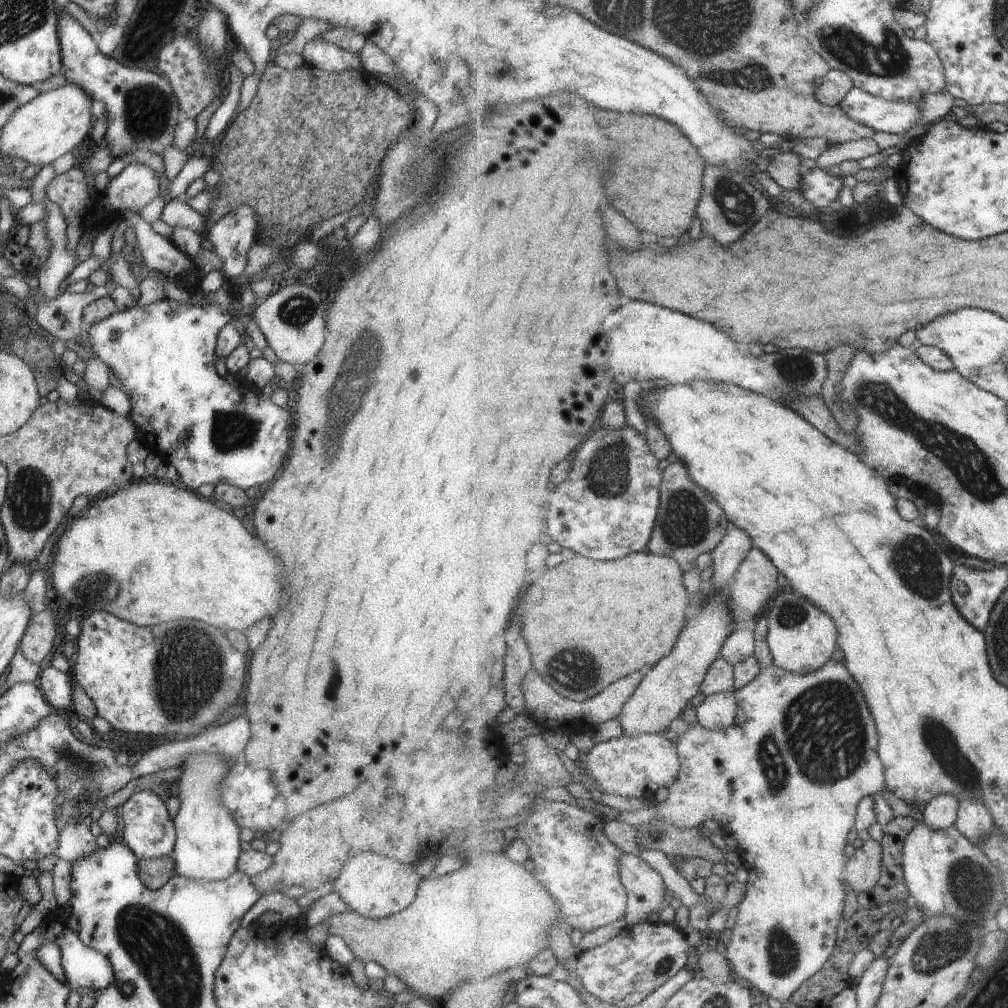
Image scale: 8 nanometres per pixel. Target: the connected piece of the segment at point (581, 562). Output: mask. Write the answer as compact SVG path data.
M649 550L640 553L630 554L622 559L614 561L598 561L577 554L572 559L564 559L556 567L545 570L537 577L532 577L530 583L523 593L524 602L520 607L522 620L522 638L528 644L534 669L563 697L571 700L581 701L593 698L601 694L608 686L617 682L624 676L656 665L662 658L671 654L671 651L678 644L679 637L688 623L691 602L689 593L683 584L683 569L680 564L671 557L657 556Z

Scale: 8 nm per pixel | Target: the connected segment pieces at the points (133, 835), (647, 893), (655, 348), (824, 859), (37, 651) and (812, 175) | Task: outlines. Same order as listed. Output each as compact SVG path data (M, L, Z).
M142 790L134 793L121 806L121 824L118 834L131 852L139 859L152 859L172 852L175 842L174 822L169 817L164 802L154 793Z
M623 853L619 859L622 881L628 890L626 922L629 926L645 923L651 912L659 912L667 894L661 874L636 855Z
M632 299L607 317L610 368L621 386L629 382L642 385L665 380L683 384L703 379L721 383L737 383L783 403L783 395L819 395L827 380L827 360L819 353L785 349L759 357L743 356L735 342L713 324L694 316L671 310L655 303Z
M829 661L821 670L804 675L783 670L773 664L770 668L763 669L761 674L749 686L746 686L738 693L735 692L735 694L737 694L738 702L741 704L741 708L745 710L747 716L747 724L743 726L743 734L747 734L745 736L745 740L747 741L730 742L729 730L725 730L725 732L712 731L711 729L702 727L700 724L690 727L685 734L681 734L678 740L674 742L682 758L682 767L678 780L668 788L669 796L667 800L661 802L654 809L644 808L641 811L619 811L590 798L575 798L568 793L566 787L562 786L546 787L538 793L533 793L533 795L535 799L541 798L549 802L578 806L584 811L590 811L599 818L605 819L606 822L625 822L625 824L631 826L642 825L643 823L650 823L651 821L659 819L669 821L680 829L692 829L697 827L701 828L701 824L705 824L707 820L716 820L725 834L732 835L738 842L738 850L746 862L744 868L749 871L748 879L745 882L745 898L737 906L738 915L732 929L731 942L727 946L727 958L732 964L736 978L744 978L760 992L787 1005L791 1002L794 992L799 990L799 987L803 986L806 980L813 978L827 964L827 961L830 960L834 953L835 942L837 942L837 928L841 924L843 910L845 910L845 900L847 898L847 890L845 890L846 864L849 860L845 857L847 838L849 838L851 830L856 828L859 803L865 797L874 797L888 788L886 783L886 769L878 753L879 746L877 746L877 740L879 740L879 736L877 736L875 720L871 716L871 710L867 706L867 700L863 696L861 686L849 674L849 670L845 668L845 664Z
M42 606L30 614L26 629L19 639L18 647L25 660L39 665L51 650L53 638L55 638L53 616Z
M818 168L806 170L800 182L804 199L820 211L829 211L829 204L839 198L843 187L841 176L831 176Z

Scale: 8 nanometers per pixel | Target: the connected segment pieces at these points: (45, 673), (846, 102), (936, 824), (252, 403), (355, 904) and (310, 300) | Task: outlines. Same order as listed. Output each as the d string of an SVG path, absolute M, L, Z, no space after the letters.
M43 666L41 674L39 673L36 685L41 694L45 695L46 703L53 710L71 709L71 693L73 688L69 680L70 678L65 673L52 666Z
M854 85L838 106L852 121L875 131L903 135L919 122L918 102L891 102Z
M951 794L935 797L924 808L922 820L929 828L936 831L950 829L958 820L960 800Z
M163 297L161 301L155 301L143 306L133 304L131 307L127 307L121 311L113 311L107 318L98 320L93 324L90 324L87 328L88 342L90 348L103 364L106 364L111 372L115 375L115 378L119 380L120 384L125 387L128 397L131 401L130 411L127 416L129 420L134 424L136 428L136 440L147 448L154 456L158 456L159 460L163 463L171 464L177 470L181 482L189 488L190 491L195 491L197 486L201 484L219 484L229 483L233 486L238 486L245 490L249 486L259 488L260 484L267 482L267 480L273 479L275 472L279 472L277 468L281 466L283 456L288 452L288 446L290 445L290 434L293 428L293 412L290 409L282 409L275 406L270 401L270 398L266 398L260 391L243 385L242 388L233 388L227 384L223 377L219 378L215 373L215 358L212 354L212 350L216 345L217 333L229 322L234 321L232 310L221 305L206 305L206 306L194 306L190 304L183 304L173 300L167 300Z
M361 851L341 867L333 880L332 892L347 904L349 910L367 918L380 919L407 908L415 898L420 880L412 863L399 862L377 853Z
M290 280L286 286L275 287L268 296L256 303L249 311L257 328L279 361L289 364L305 364L322 345L326 335L323 306L319 294L311 287L301 286Z

